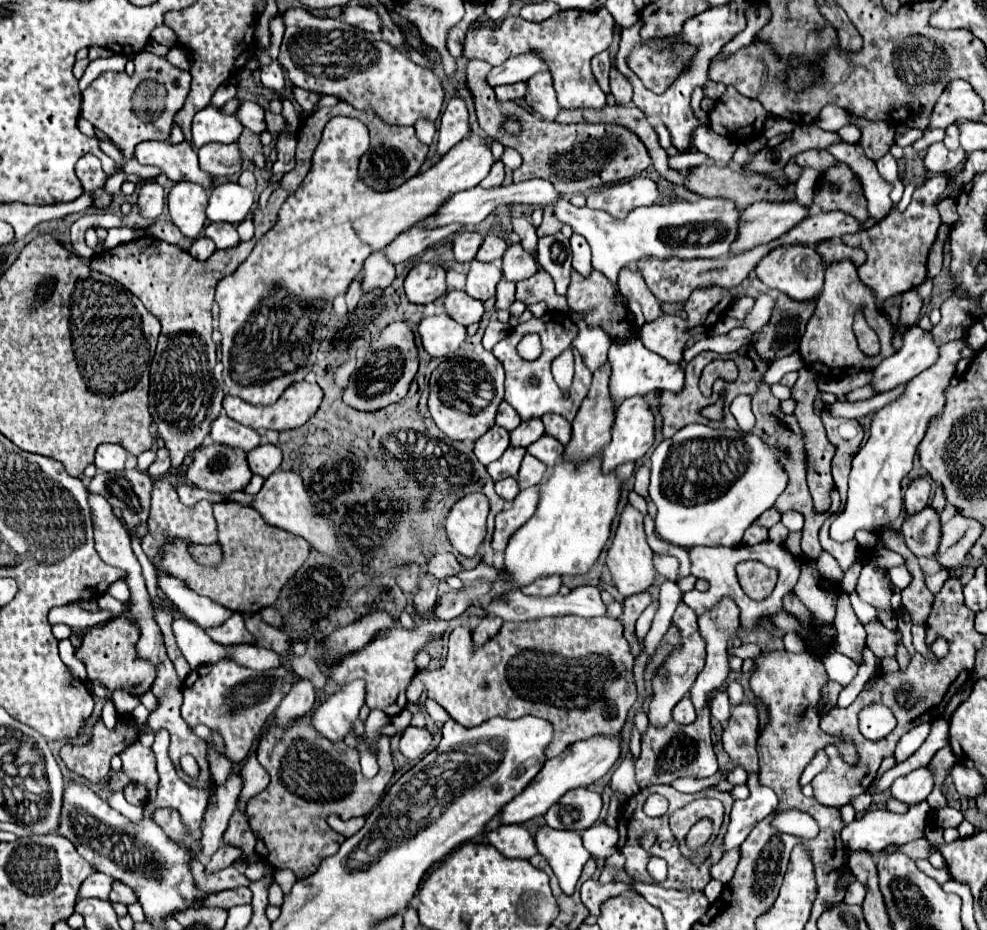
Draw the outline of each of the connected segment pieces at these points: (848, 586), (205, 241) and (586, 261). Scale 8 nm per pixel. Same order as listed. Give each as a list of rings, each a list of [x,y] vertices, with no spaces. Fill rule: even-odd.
[[[860,561],[860,563],[854,563],[854,565],[850,567],[850,571],[846,571],[846,575],[844,575],[844,579],[842,579],[842,591],[846,591],[846,593],[852,593],[852,591],[854,591],[854,585],[856,585],[856,579],[860,577],[862,567],[864,567],[864,563]]]
[[[198,237],[198,239],[194,239],[194,243],[192,243],[192,247],[190,247],[190,255],[194,257],[194,259],[198,259],[198,261],[206,261],[212,253],[216,251],[216,247],[214,247],[214,243],[208,239],[208,237]]]
[[[576,233],[570,237],[570,245],[572,245],[572,253],[574,253],[574,269],[578,269],[578,273],[582,277],[586,277],[592,271],[590,245]]]

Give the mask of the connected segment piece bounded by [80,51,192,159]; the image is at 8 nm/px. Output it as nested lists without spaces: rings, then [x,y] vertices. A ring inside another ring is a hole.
[[[144,51],[136,57],[134,75],[128,75],[126,71],[102,73],[96,81],[92,81],[90,87],[82,93],[80,115],[88,119],[94,125],[94,129],[104,133],[124,153],[126,159],[130,159],[138,143],[166,141],[170,137],[174,115],[182,109],[190,93],[190,81],[190,71],[182,71],[170,65],[166,57],[158,57]],[[140,113],[142,117],[138,117]]]

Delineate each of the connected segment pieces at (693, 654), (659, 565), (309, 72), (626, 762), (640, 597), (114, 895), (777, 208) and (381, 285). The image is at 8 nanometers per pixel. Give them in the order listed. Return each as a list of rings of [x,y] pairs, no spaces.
[[[684,603],[678,605],[672,623],[674,623],[674,625],[680,629],[680,633],[682,633],[682,645],[674,649],[674,653],[672,653],[672,655],[668,657],[668,661],[660,667],[660,671],[656,673],[656,677],[654,677],[654,681],[652,681],[652,685],[654,685],[654,697],[652,697],[652,703],[650,703],[650,713],[648,713],[648,717],[650,717],[650,721],[652,721],[654,725],[666,725],[666,723],[672,719],[672,717],[670,717],[672,707],[674,707],[682,697],[688,695],[692,683],[696,681],[698,673],[700,673],[702,667],[704,667],[704,661],[706,661],[706,643],[704,643],[704,639],[700,637],[696,619],[698,619],[696,613],[694,613],[688,605],[684,605]]]
[[[654,555],[654,567],[656,571],[668,579],[668,581],[678,581],[678,559],[672,555]]]
[[[288,9],[284,15],[284,41],[280,47],[278,63],[286,69],[294,87],[318,95],[334,95],[358,110],[374,108],[375,113],[390,125],[413,126],[418,119],[436,121],[444,103],[444,87],[440,79],[420,65],[416,65],[406,53],[388,45],[380,35],[352,27],[340,19],[318,19],[304,9]]]
[[[630,751],[622,759],[622,763],[616,767],[610,785],[612,785],[612,793],[622,791],[628,797],[632,797],[632,795],[636,795],[640,791],[640,787],[636,783],[636,777],[634,777],[634,759],[632,759],[632,753]]]
[[[638,593],[636,597],[628,597],[626,601],[624,601],[624,613],[622,613],[622,617],[620,617],[620,621],[622,621],[622,625],[624,625],[624,637],[626,637],[626,641],[628,641],[628,645],[630,645],[630,651],[632,651],[632,657],[634,657],[634,661],[640,657],[640,653],[642,653],[642,649],[640,649],[640,645],[638,645],[638,639],[634,637],[634,625],[636,625],[636,621],[638,621],[638,617],[640,617],[640,613],[650,605],[650,595],[648,593]]]
[[[116,881],[110,891],[110,901],[120,901],[124,905],[130,905],[130,903],[136,903],[136,897],[132,897],[132,891],[124,883]]]
[[[760,201],[742,211],[740,235],[732,243],[732,251],[752,249],[770,243],[808,217],[808,207],[794,201]]]
[[[376,251],[364,263],[364,271],[362,271],[362,279],[360,279],[362,293],[368,295],[374,289],[386,289],[386,287],[390,287],[394,275],[396,275],[394,265],[388,265],[388,261],[384,261],[384,253]]]

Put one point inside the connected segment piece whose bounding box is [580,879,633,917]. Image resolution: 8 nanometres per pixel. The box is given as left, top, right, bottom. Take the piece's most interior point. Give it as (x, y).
(593, 893)

